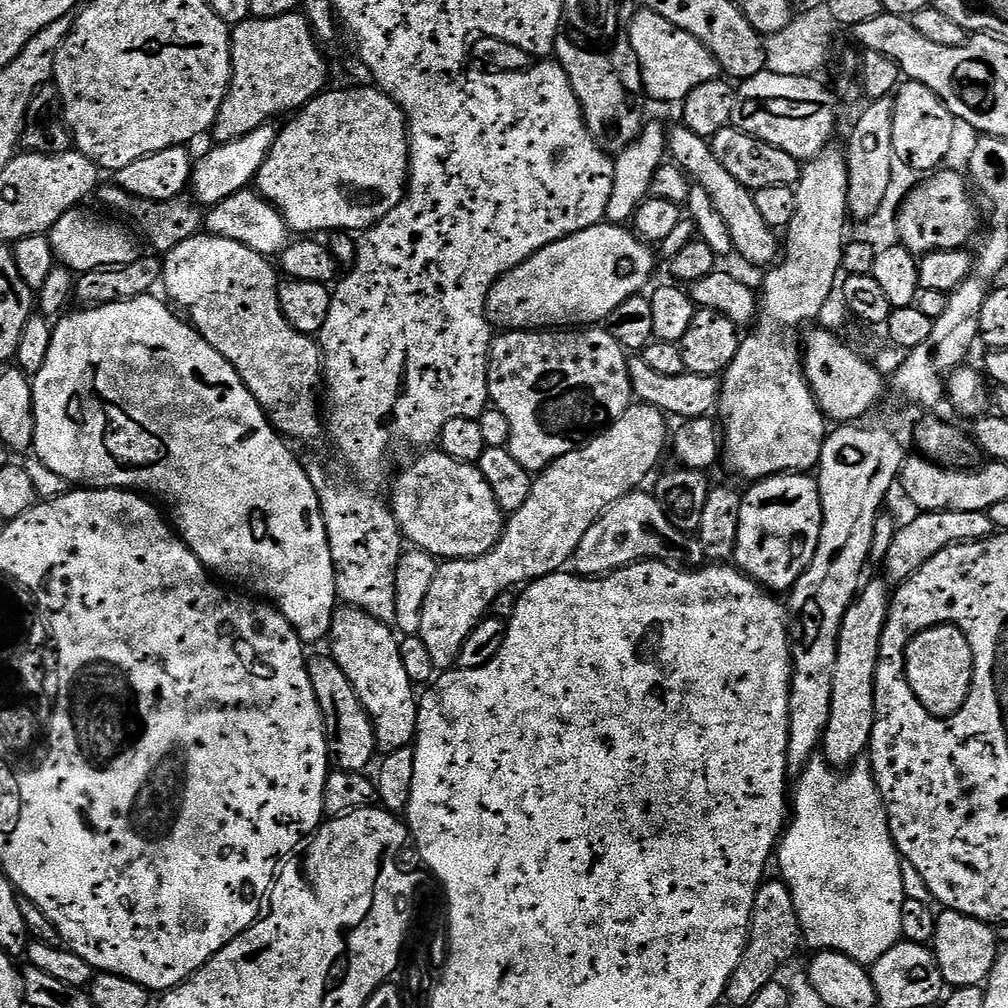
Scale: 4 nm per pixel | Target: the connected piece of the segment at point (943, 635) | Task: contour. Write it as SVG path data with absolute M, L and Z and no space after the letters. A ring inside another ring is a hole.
M937 624L913 636L904 652L904 674L911 692L931 716L948 719L961 709L973 678L973 650L968 636L954 624Z

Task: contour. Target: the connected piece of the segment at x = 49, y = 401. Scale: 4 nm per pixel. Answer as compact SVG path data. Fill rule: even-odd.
M149 294L133 300L119 300L113 304L84 306L79 309L81 312L69 311L55 321L50 354L46 354L46 363L32 380L32 413L36 419L32 439L34 453L54 475L69 480L72 483L69 485L87 486L89 489L123 488L152 498L161 496L168 503L167 515L170 520L172 515L171 523L175 531L188 549L203 562L205 568L214 572L216 568L217 577L237 580L241 589L263 598L277 608L305 645L312 646L331 633L332 613L338 607L336 571L332 565L326 522L320 509L320 496L316 487L308 477L305 465L296 461L295 454L287 448L289 445L285 437L272 427L264 409L260 407L254 394L250 394L234 366L230 366L230 362L226 362L226 358L222 358L222 354L218 354L218 350L214 350L214 346L210 346L210 342L206 342L187 319L179 320L175 316L177 313L163 299L155 300L154 297L155 295Z

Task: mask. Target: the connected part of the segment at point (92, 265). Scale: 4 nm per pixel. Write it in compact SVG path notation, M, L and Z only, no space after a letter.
M84 206L71 208L69 212L62 214L62 218L58 218L58 222L54 222L52 231L47 233L57 261L63 267L73 274L83 274L99 268L115 268L140 259L142 249L136 245L137 237L131 231L123 232L118 225L111 224L86 209Z

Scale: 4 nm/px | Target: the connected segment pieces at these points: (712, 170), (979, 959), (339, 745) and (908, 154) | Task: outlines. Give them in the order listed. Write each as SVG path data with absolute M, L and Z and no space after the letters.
M677 126L676 129L668 132L667 155L671 163L683 168L695 183L702 186L702 190L706 190L710 202L714 202L714 210L718 210L718 214L722 216L722 222L726 222L726 230L729 231L732 239L735 255L740 255L748 264L771 265L778 256L777 233L769 228L766 222L762 222L762 214L758 214L758 206L754 206L752 201L753 193L743 188L722 167L722 162L714 158L711 143L705 137L694 134L689 128Z
M941 911L936 917L936 929L931 950L942 970L945 985L957 988L979 988L987 981L998 955L997 929L978 918L970 918L961 912Z
M328 654L311 657L308 660L308 673L310 686L314 686L314 694L322 710L331 767L341 772L364 772L372 755L378 752L376 735L372 729L372 719L368 717L354 686L350 686L350 678L342 674L342 666L338 666L338 662Z
M905 79L897 87L892 100L892 154L899 163L901 160L906 167L913 168L916 172L924 172L920 174L937 171L943 165L940 163L952 152L952 143L956 140L956 128L958 129L956 117L950 114L950 110L941 102L938 94L930 90L930 86L922 86L922 82Z

